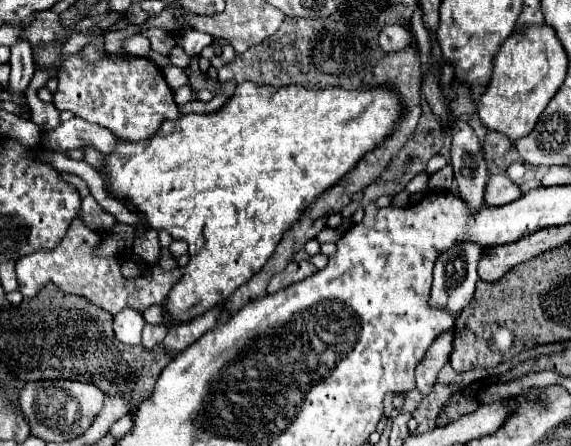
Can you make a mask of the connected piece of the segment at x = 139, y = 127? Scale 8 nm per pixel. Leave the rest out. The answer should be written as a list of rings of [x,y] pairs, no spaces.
[[[73,55],[63,63],[57,81],[59,89],[53,95],[53,105],[59,107],[59,111],[69,109],[77,117],[109,129],[119,139],[147,139],[163,121],[175,121],[181,115],[159,65],[145,57],[105,55],[101,63],[91,69]]]

